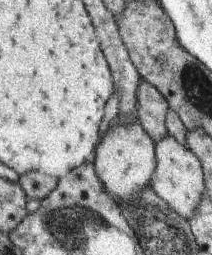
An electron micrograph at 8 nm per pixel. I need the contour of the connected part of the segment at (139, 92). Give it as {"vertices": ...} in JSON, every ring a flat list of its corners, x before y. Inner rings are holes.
{"vertices":[[142,79,136,89,136,101,136,119,153,141,160,141,169,135,165,124,169,105,160,91]]}

